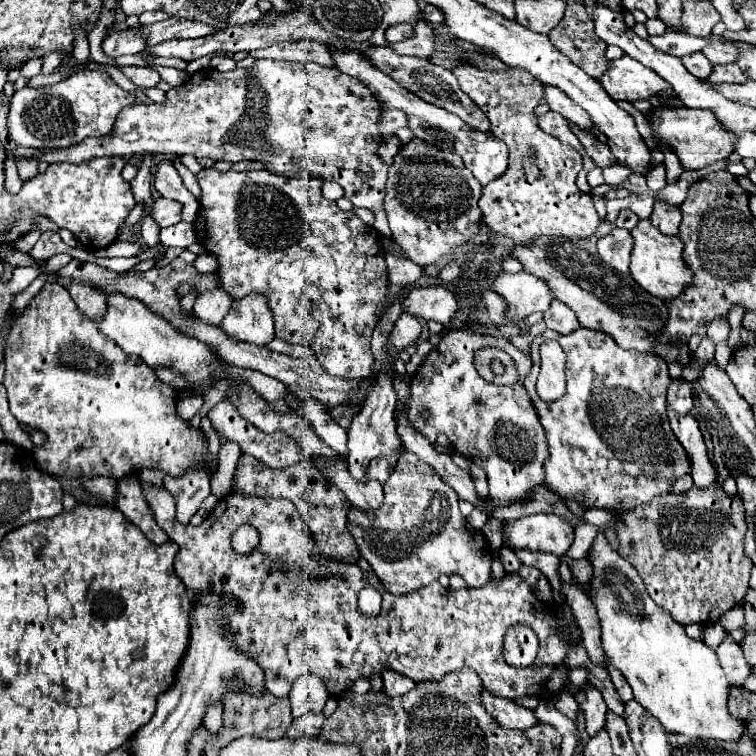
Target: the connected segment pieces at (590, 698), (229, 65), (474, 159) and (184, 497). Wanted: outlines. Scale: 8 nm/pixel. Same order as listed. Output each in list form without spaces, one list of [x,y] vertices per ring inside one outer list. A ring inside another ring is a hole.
[[[584,683],[584,687],[574,697],[586,715],[586,731],[590,735],[594,735],[596,731],[600,731],[604,727],[606,709],[608,709],[600,689],[594,687],[592,683]]]
[[[216,55],[210,59],[210,67],[218,69],[218,71],[232,71],[232,69],[236,69],[236,61],[232,57],[226,57],[226,55],[222,55],[222,57]]]
[[[332,51],[332,57],[334,57],[336,67],[342,73],[348,73],[350,77],[358,77],[358,81],[362,81],[374,93],[374,97],[378,97],[380,105],[404,111],[408,117],[408,129],[414,133],[414,137],[420,137],[422,141],[426,141],[442,151],[454,151],[456,155],[460,155],[464,165],[474,173],[474,177],[482,185],[488,185],[490,181],[502,177],[502,173],[508,167],[508,147],[504,141],[500,141],[496,137],[488,137],[478,129],[472,129],[462,119],[458,119],[454,113],[446,111],[442,107],[430,105],[430,103],[422,101],[420,97],[416,97],[414,93],[410,93],[408,89],[402,89],[402,85],[398,85],[390,77],[386,77],[386,73],[376,69],[368,61],[368,57],[360,55],[358,51]]]
[[[194,469],[182,477],[164,477],[164,487],[176,499],[176,519],[186,525],[198,511],[202,499],[210,495],[210,475]]]

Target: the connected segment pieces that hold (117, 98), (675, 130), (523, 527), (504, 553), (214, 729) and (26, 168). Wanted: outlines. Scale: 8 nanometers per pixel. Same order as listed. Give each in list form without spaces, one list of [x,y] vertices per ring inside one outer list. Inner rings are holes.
[[[76,71],[74,75],[70,75],[66,81],[60,81],[56,85],[48,85],[48,87],[38,87],[38,89],[30,89],[24,87],[20,91],[14,93],[12,103],[10,103],[10,113],[8,113],[8,129],[12,139],[16,141],[16,145],[24,145],[24,147],[70,147],[80,143],[84,137],[104,137],[112,131],[112,125],[116,121],[116,115],[120,113],[122,107],[132,105],[134,103],[134,95],[122,91],[112,77],[106,71]]]
[[[650,107],[650,113],[644,115],[650,123],[650,129],[660,145],[672,149],[672,153],[680,159],[684,169],[702,169],[712,165],[714,161],[726,159],[734,151],[734,137],[724,133],[714,113],[706,109],[668,109],[668,107]]]
[[[536,513],[506,521],[508,547],[544,551],[552,555],[564,555],[574,541],[574,529],[550,513]]]
[[[500,549],[500,551],[498,551],[498,559],[500,559],[504,571],[508,571],[508,573],[518,571],[518,567],[522,565],[522,563],[516,559],[516,553],[514,553],[512,549]]]
[[[212,705],[208,711],[206,711],[206,723],[204,727],[212,733],[212,735],[218,735],[220,729],[222,729],[222,709],[220,705]]]
[[[34,159],[18,161],[18,173],[24,181],[30,181],[30,177],[38,175],[38,161],[34,161]]]

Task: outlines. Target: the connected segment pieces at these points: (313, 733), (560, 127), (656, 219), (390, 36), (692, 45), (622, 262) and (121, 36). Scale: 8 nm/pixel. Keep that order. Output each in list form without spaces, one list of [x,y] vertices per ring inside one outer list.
[[[306,715],[300,719],[294,719],[290,729],[286,731],[286,737],[300,739],[300,737],[318,737],[324,723],[324,715]]]
[[[548,111],[546,115],[540,115],[538,117],[538,127],[542,131],[548,131],[552,135],[566,135],[566,133],[572,133],[570,127],[568,127],[568,121],[560,115],[560,113],[554,113],[554,111]]]
[[[658,199],[654,203],[654,211],[650,215],[650,221],[656,229],[660,229],[660,233],[666,235],[678,235],[678,225],[682,221],[680,215],[680,205],[672,205],[664,199]]]
[[[400,23],[400,25],[392,25],[386,29],[386,39],[388,43],[396,43],[396,41],[402,41],[402,39],[408,39],[412,37],[414,33],[414,27],[408,25],[408,23]]]
[[[668,31],[662,37],[650,37],[650,43],[664,53],[684,57],[684,55],[700,51],[706,41],[696,39],[696,37],[684,37],[682,33],[676,33],[676,31]]]
[[[614,229],[606,237],[598,239],[598,255],[604,263],[618,269],[620,273],[628,273],[630,263],[630,251],[632,251],[632,237],[626,229]]]
[[[130,27],[124,33],[112,33],[110,37],[106,37],[102,41],[102,51],[108,57],[120,57],[120,55],[134,55],[134,53],[142,53],[144,47],[144,39],[142,33],[138,33],[138,27]]]

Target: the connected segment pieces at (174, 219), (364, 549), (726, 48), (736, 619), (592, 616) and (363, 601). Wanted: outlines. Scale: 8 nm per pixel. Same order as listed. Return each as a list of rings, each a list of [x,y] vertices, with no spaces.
[[[158,197],[156,203],[152,205],[150,215],[152,215],[154,223],[160,229],[170,227],[170,225],[176,225],[176,223],[180,223],[180,203],[178,201],[164,199],[164,197]]]
[[[402,451],[394,473],[388,477],[384,485],[384,505],[376,511],[350,507],[348,525],[362,557],[370,563],[372,571],[378,575],[382,585],[394,595],[416,591],[424,585],[438,581],[440,575],[454,573],[460,575],[472,589],[480,589],[482,585],[490,583],[492,553],[486,545],[484,535],[466,523],[466,517],[458,509],[458,495],[454,493],[454,489],[450,489],[430,465],[414,457],[414,453],[410,451]]]
[[[710,41],[710,45],[706,45],[706,49],[702,49],[702,53],[710,59],[710,63],[718,65],[718,63],[734,63],[738,57],[738,49],[730,43],[722,43],[722,41]]]
[[[738,604],[734,609],[730,609],[728,613],[724,613],[720,617],[720,625],[724,627],[724,631],[732,631],[732,629],[740,629],[745,624],[743,605]]]
[[[563,583],[562,597],[566,597],[566,605],[572,609],[580,631],[582,631],[582,643],[588,651],[588,657],[594,665],[606,667],[606,657],[600,645],[600,625],[598,625],[598,617],[596,617],[596,609],[590,601],[590,597],[578,589],[572,583]]]
[[[362,589],[360,591],[360,611],[366,617],[376,617],[380,613],[380,593],[376,589]]]

